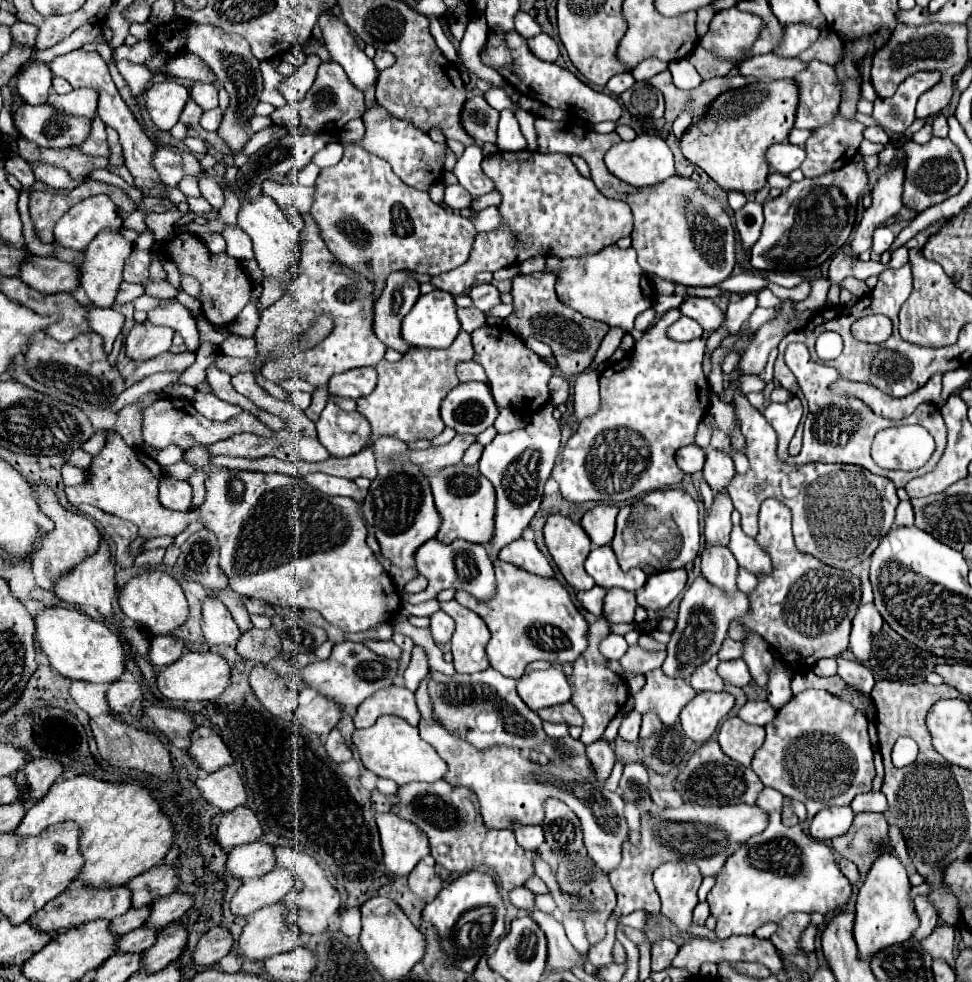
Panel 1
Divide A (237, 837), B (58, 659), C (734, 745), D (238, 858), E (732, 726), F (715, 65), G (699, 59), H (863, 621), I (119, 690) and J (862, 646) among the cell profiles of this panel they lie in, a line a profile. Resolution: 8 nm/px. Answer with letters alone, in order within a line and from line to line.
A
B
C E
D
F G
H J
I

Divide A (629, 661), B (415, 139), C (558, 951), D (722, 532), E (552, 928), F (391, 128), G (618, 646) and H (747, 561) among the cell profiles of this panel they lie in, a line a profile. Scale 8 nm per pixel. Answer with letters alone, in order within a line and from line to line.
A
B F
C E
D
G
H

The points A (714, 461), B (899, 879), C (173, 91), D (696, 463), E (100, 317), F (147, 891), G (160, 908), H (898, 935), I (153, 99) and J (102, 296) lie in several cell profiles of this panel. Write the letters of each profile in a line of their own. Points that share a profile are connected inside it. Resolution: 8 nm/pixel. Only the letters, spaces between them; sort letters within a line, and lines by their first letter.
A
B H
C I
D
E
F
G
J

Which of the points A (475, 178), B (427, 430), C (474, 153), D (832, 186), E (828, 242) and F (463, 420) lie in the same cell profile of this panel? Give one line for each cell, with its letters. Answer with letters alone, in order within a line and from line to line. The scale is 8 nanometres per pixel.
A C
B
D E
F

